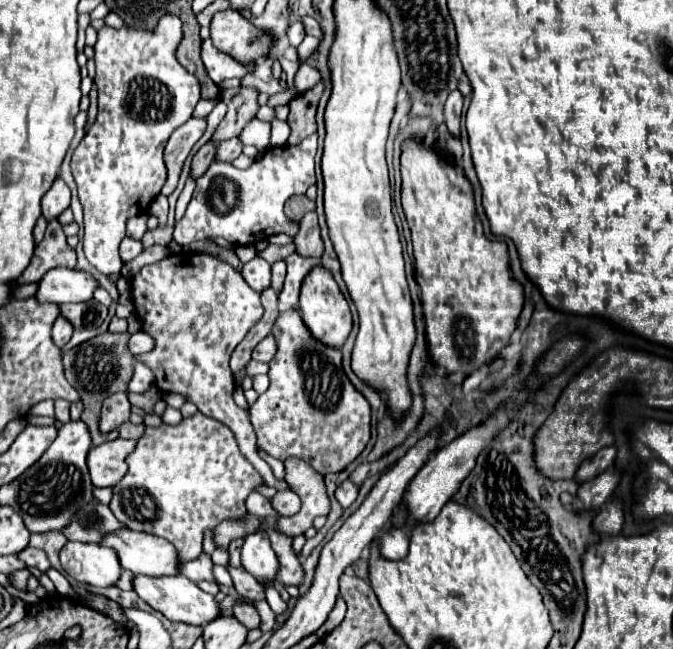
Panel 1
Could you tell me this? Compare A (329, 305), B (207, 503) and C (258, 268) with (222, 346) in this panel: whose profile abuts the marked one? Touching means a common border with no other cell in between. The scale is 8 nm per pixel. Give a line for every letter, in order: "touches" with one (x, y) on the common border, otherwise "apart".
A: apart
B: touches (235, 441)
C: touches (247, 283)

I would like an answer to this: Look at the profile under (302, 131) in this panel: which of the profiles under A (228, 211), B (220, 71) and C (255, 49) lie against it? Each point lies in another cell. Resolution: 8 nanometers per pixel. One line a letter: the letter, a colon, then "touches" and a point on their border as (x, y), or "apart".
A: touches (301, 140)
B: apart
C: apart

